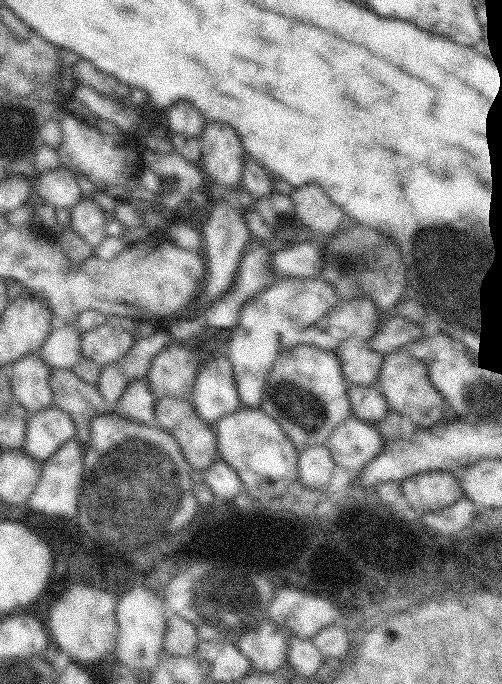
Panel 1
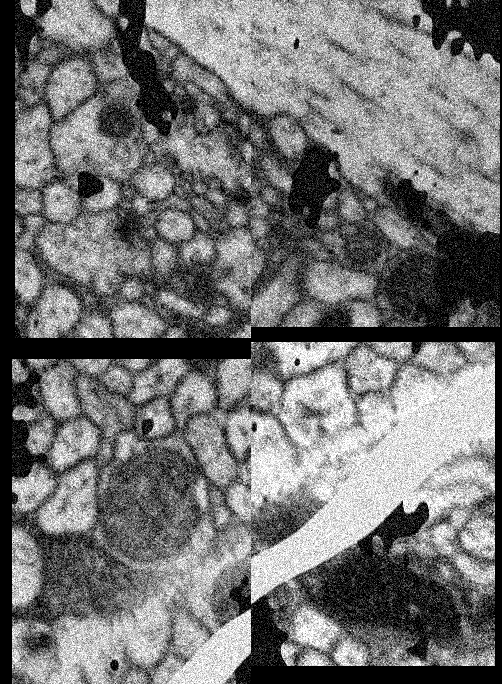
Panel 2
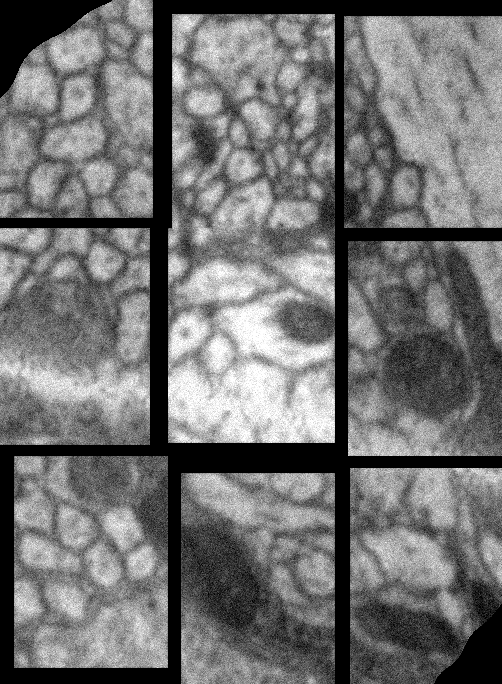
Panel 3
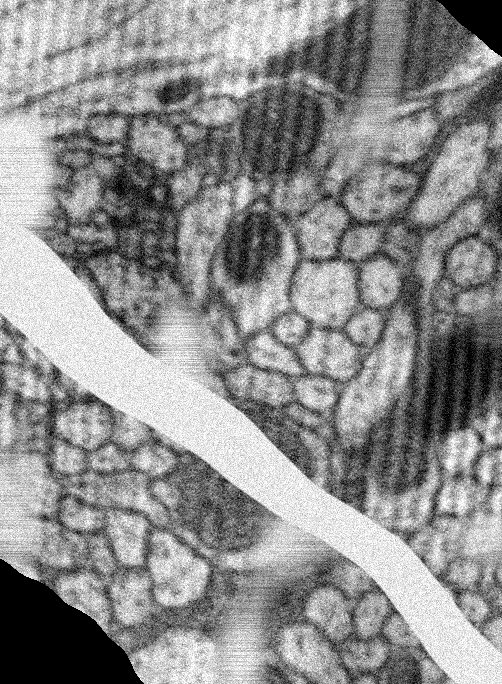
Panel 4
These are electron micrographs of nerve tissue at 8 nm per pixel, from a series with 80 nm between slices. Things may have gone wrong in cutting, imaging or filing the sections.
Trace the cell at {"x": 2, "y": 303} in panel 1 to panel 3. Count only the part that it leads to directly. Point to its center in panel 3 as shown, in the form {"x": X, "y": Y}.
{"x": 79, "y": 92}

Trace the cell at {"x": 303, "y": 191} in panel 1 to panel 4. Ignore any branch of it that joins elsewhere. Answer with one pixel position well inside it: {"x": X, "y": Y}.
{"x": 217, "y": 112}

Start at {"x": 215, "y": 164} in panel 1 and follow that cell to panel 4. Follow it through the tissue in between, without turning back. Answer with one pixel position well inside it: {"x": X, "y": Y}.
{"x": 161, "y": 146}

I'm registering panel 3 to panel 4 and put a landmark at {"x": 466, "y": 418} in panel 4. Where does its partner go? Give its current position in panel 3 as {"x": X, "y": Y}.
{"x": 147, "y": 531}

